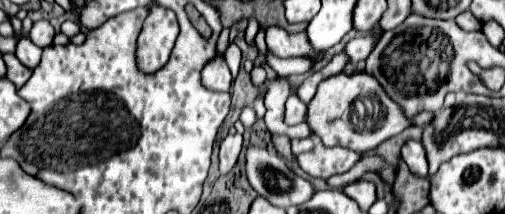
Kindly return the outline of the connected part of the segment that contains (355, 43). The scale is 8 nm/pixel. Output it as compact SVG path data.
M372 34L350 40L350 42L346 44L346 48L344 48L346 54L350 56L350 64L348 64L348 68L344 68L344 72L354 72L354 70L356 70L356 62L368 58L368 54L374 50L376 40L378 40L378 36L372 36Z

